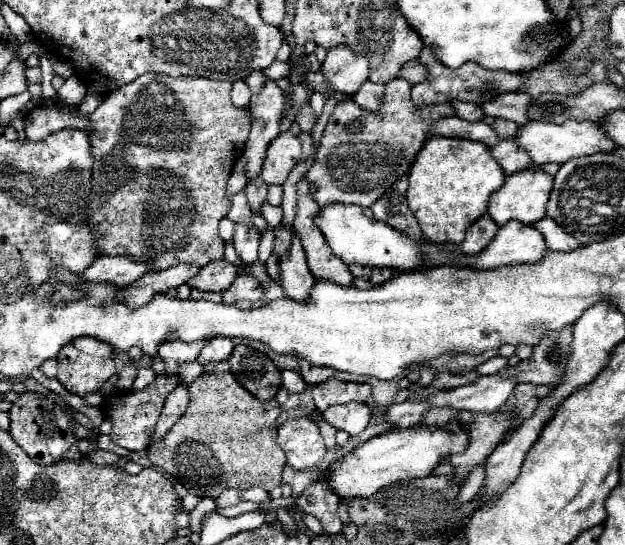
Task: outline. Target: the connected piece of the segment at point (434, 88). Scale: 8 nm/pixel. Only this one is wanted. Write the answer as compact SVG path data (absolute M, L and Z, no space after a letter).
M434 56L424 60L424 66L428 70L428 76L424 82L414 84L412 86L412 102L416 106L422 104L438 104L438 102L452 102L452 100L464 100L464 102L472 102L472 104L484 104L500 94L508 94L508 92L518 92L520 86L528 80L528 72L522 74L510 74L506 70L486 70L476 62L466 62L462 68L446 68L442 66Z

